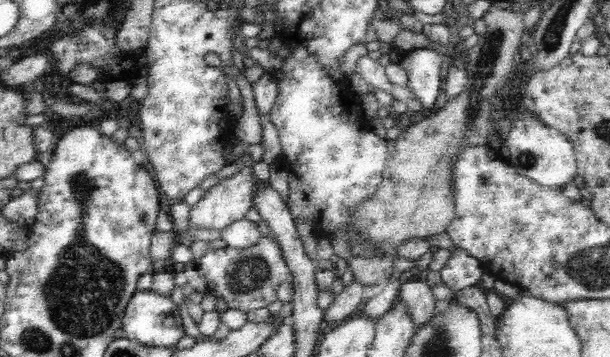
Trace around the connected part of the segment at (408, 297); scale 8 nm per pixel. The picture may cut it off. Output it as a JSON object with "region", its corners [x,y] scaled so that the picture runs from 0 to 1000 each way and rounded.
{"region":[[[685,762],[667,782],[657,798],[654,821],[661,849],[667,854],[672,891],[682,916],[700,908],[708,894],[708,882],[715,877],[716,840],[693,765]]]}

